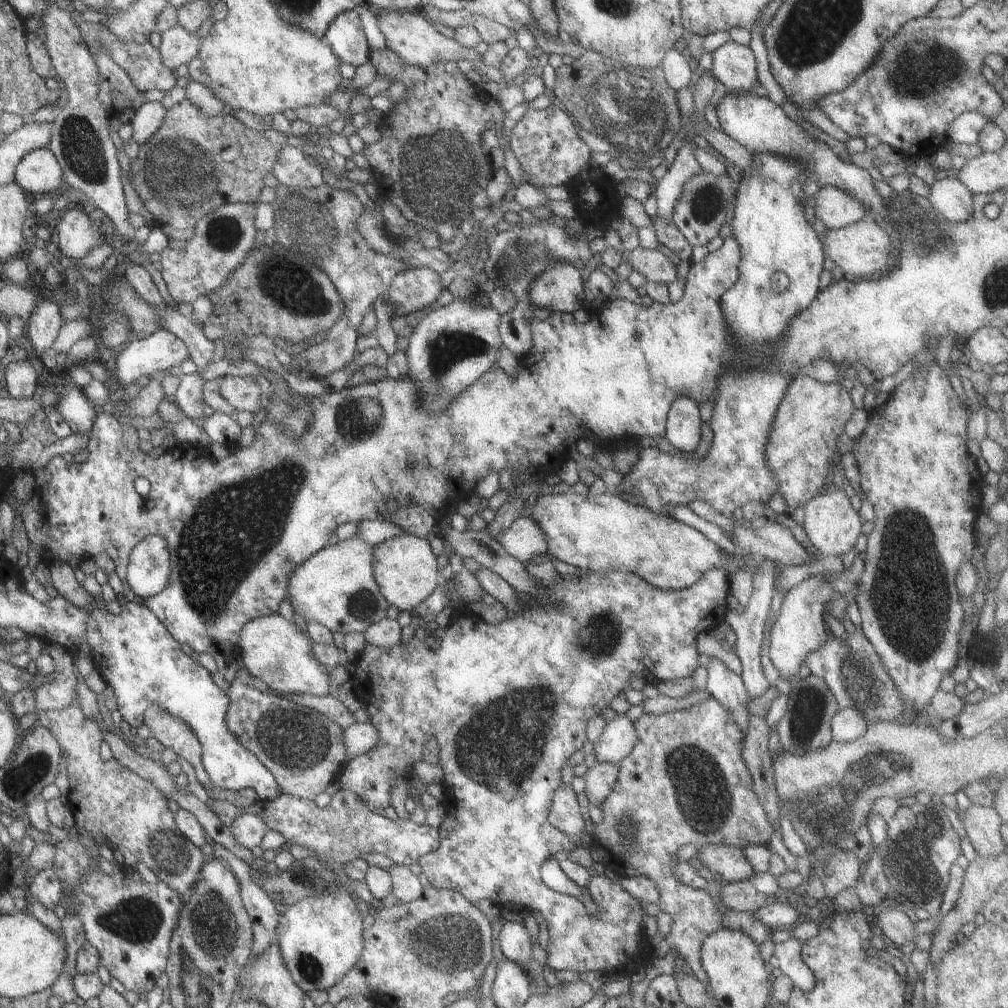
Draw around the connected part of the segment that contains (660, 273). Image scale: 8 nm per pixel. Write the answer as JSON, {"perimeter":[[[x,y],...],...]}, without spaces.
{"perimeter":[[[638,246],[630,252],[624,252],[622,260],[629,263],[632,270],[636,270],[642,276],[645,276],[647,281],[669,284],[676,280],[676,276],[678,276],[677,268],[671,259],[660,250]]]}

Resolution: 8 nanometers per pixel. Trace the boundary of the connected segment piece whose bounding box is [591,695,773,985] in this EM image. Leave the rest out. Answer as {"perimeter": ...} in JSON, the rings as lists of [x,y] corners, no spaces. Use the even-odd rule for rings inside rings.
{"perimeter":[[[709,695],[689,708],[663,714],[644,713],[634,722],[634,730],[634,748],[619,762],[616,782],[602,806],[599,806],[602,820],[596,823],[596,832],[591,840],[592,848],[600,856],[600,862],[605,868],[610,868],[620,879],[624,876],[652,878],[662,895],[659,904],[673,920],[672,930],[666,935],[666,940],[672,949],[686,960],[694,976],[702,984],[708,985],[708,976],[700,960],[700,947],[704,938],[708,938],[718,929],[730,927],[741,930],[759,946],[766,940],[772,940],[772,930],[756,918],[754,911],[720,908],[716,903],[717,899],[714,900],[709,891],[680,882],[674,876],[674,869],[678,864],[678,850],[690,842],[698,845],[730,845],[743,851],[748,846],[769,847],[773,833],[772,824],[768,822],[768,816],[754,794],[750,771],[742,760],[745,734],[736,726],[728,710],[714,697]],[[626,816],[632,816],[634,822],[634,840],[628,844],[622,840],[622,834],[618,830],[618,824],[626,822]]]}

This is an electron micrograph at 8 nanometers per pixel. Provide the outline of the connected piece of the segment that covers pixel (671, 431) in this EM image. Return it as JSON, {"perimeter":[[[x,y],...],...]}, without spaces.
{"perimeter":[[[686,396],[674,398],[666,419],[664,438],[673,450],[696,454],[701,440],[700,412],[698,404]]]}

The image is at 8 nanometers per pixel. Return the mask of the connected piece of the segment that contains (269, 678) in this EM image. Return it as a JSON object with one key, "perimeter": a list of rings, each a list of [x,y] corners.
{"perimeter":[[[277,612],[270,616],[253,618],[240,630],[240,656],[246,670],[258,681],[278,694],[330,694],[328,667],[320,664],[312,654],[313,639],[302,634],[302,630],[288,618]]]}

